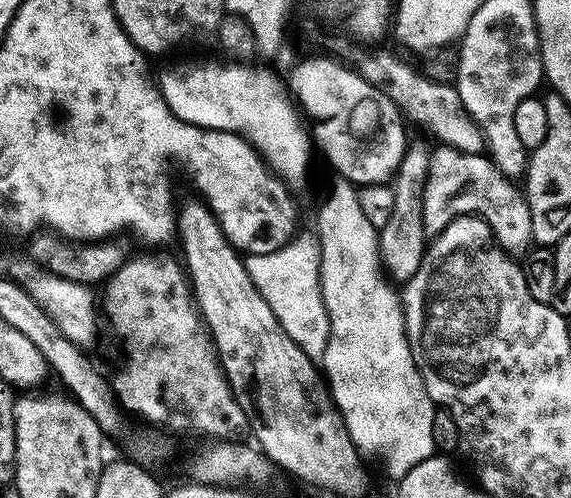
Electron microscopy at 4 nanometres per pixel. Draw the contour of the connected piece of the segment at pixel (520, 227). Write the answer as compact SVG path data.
M436 146L431 152L429 161L429 177L425 181L425 193L423 194L423 224L428 237L440 235L447 226L457 217L462 215L478 215L485 220L489 229L495 234L495 241L512 257L526 256L532 250L533 240L531 234L533 227L529 221L529 205L526 194L519 191L514 182L497 169L486 154L474 155L473 153L462 152L447 146Z

